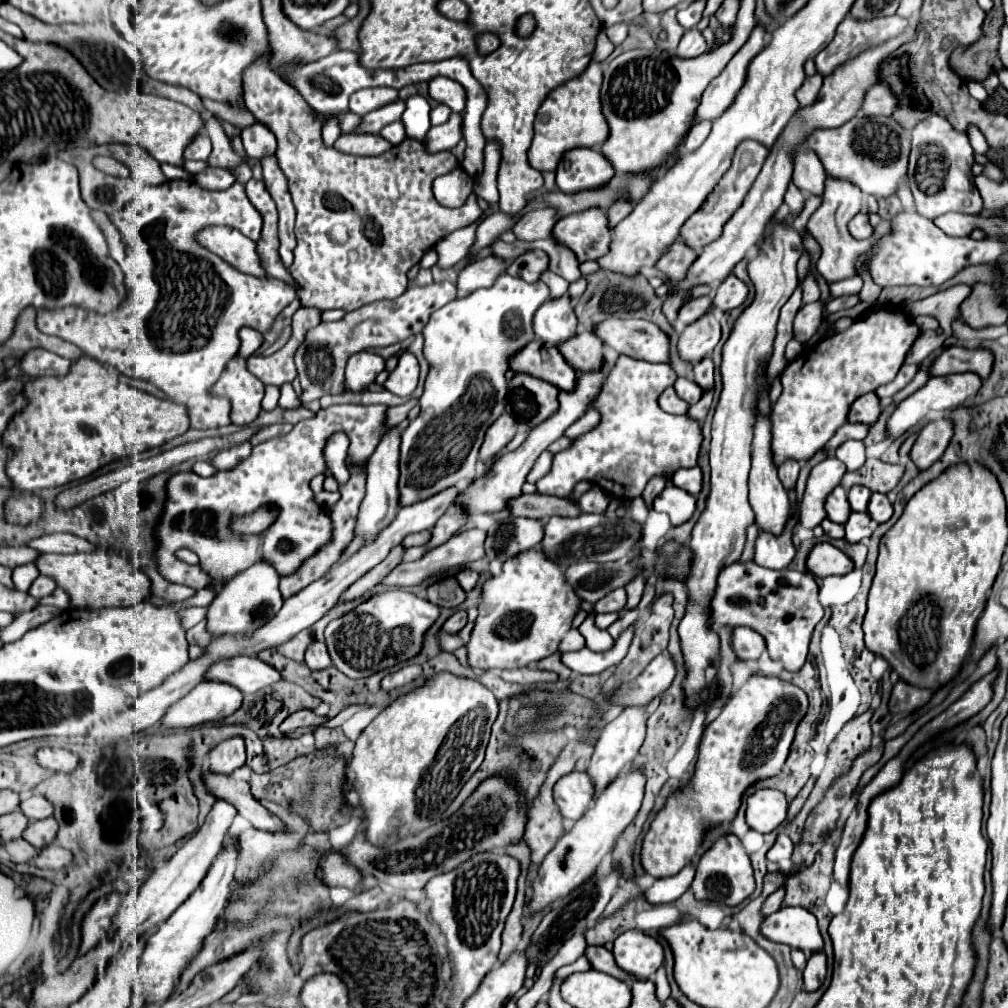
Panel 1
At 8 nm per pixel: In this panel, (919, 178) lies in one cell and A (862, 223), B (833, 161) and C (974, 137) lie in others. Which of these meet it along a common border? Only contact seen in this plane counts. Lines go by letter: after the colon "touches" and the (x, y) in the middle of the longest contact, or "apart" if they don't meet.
A: apart
B: touches (909, 154)
C: touches (970, 143)

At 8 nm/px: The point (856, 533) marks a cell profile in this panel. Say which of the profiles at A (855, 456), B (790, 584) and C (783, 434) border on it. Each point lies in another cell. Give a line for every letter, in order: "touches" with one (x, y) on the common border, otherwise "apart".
A: apart
B: apart
C: apart

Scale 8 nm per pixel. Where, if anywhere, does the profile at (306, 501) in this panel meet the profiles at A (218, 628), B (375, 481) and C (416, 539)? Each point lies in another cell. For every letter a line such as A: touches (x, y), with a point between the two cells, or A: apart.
A: touches (251, 565)
B: touches (376, 445)
C: apart

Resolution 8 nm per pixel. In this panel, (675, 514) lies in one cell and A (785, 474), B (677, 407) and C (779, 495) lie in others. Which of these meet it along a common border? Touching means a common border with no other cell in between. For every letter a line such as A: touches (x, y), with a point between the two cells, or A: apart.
A: apart
B: apart
C: apart

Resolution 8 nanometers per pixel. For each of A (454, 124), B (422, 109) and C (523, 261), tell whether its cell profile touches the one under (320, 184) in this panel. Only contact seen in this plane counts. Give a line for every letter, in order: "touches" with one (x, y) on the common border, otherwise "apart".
A: touches (432, 153)
B: touches (414, 138)
C: apart

